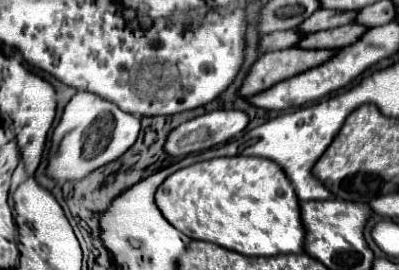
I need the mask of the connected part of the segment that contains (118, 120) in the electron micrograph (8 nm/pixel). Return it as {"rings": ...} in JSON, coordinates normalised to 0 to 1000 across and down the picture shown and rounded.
{"rings":[[[190,341],[160,400],[155,444],[130,504],[120,652],[145,674],[211,659],[231,630],[301,585],[306,563],[341,526],[346,481],[351,444],[336,422],[301,407],[286,378],[271,378],[236,341]]]}

